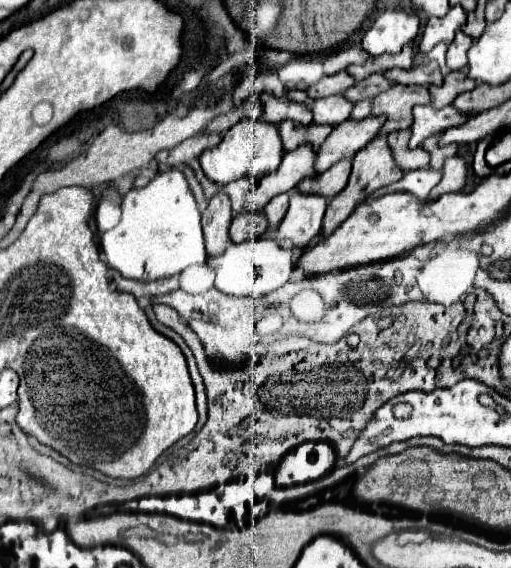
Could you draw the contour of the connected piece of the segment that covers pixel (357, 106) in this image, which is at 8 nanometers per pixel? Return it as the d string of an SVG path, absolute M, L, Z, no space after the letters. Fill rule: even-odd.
M368 99L354 103L352 113L350 113L350 119L364 119L364 117L368 117L368 115L370 115L370 101L368 101Z

